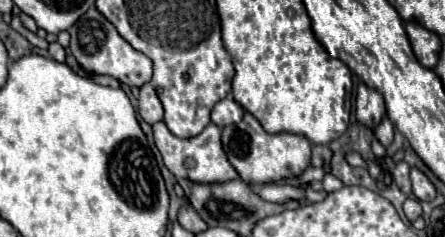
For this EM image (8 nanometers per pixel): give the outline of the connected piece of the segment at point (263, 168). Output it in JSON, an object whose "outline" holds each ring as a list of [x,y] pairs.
{"outline":[[[248,112],[244,114],[240,124],[226,126],[222,130],[222,144],[230,164],[240,174],[240,178],[248,184],[264,186],[264,184],[272,184],[286,178],[298,178],[310,166],[312,144],[304,136],[288,134],[288,132],[268,134],[260,126],[260,122]]]}

